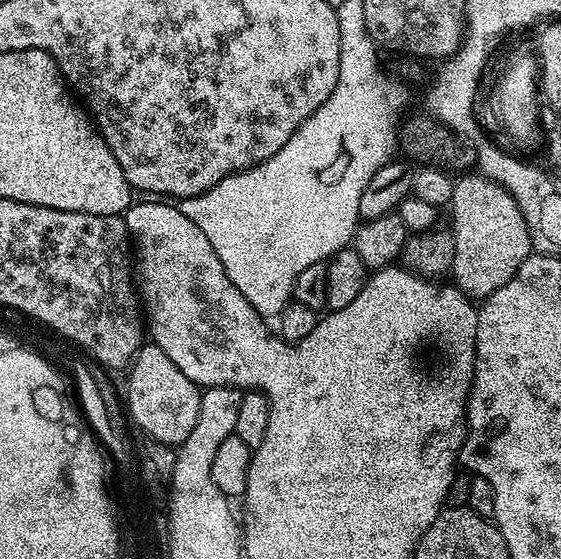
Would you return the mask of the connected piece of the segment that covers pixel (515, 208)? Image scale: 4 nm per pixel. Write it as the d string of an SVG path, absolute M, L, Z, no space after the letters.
M466 172L453 183L453 239L455 240L455 260L451 278L456 285L460 286L470 298L474 300L484 300L491 292L503 288L507 280L514 278L519 272L519 264L527 260L530 254L534 253L531 227L528 224L526 214L521 211L519 204L507 192L505 187L497 182L491 181L480 172Z

